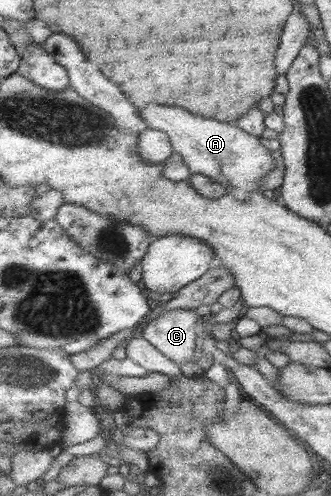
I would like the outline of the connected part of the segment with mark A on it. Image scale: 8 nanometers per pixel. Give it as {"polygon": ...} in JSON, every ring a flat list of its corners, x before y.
{"polygon":[[150,104,142,110,140,117,151,130,164,131,170,137,173,149,182,154,193,174,203,174,226,188,227,194,234,194,242,202,250,194,258,192,260,182,276,168,272,150,268,150,260,137,238,128,234,123,196,116,178,106]]}

